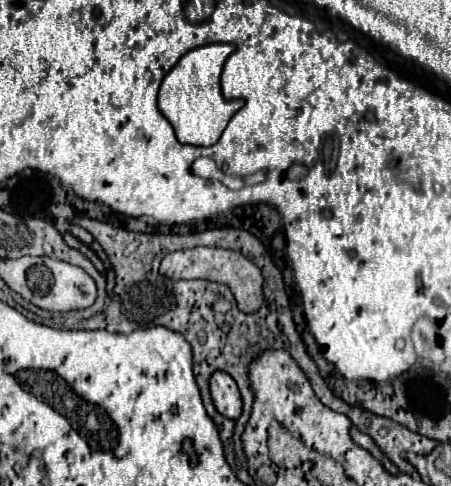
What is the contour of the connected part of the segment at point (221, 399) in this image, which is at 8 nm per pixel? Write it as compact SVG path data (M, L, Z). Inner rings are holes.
M214 372L210 378L210 392L214 406L222 416L236 420L242 414L242 396L230 374Z

